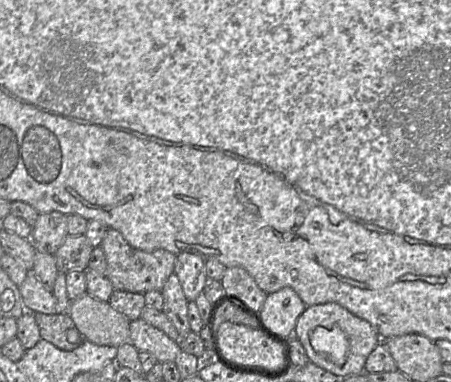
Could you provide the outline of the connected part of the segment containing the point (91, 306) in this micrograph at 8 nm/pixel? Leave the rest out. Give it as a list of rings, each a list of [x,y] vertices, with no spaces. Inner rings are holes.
[[[85,293],[71,300],[67,313],[71,316],[82,336],[94,344],[118,347],[129,341],[130,320],[116,311],[108,301],[101,301]]]

